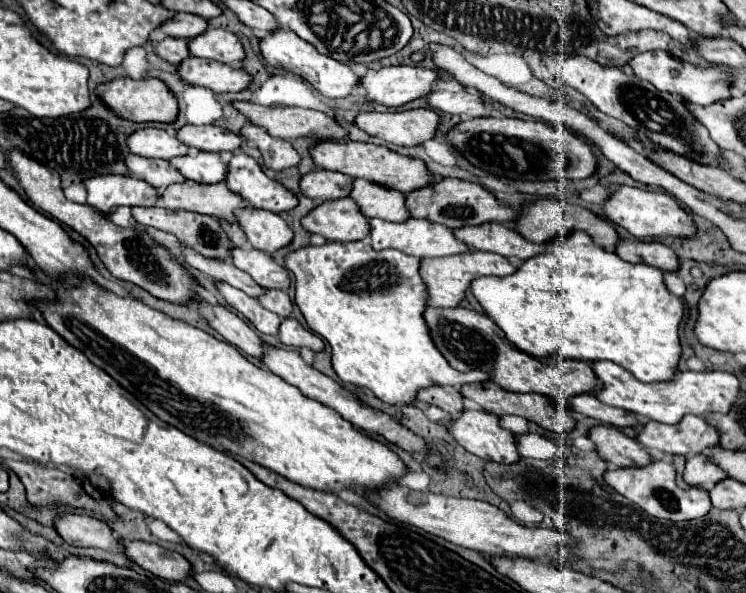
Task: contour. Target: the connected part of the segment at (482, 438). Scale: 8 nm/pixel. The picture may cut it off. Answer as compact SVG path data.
M462 410L458 418L448 422L450 436L468 452L494 460L512 464L520 456L516 452L514 434L498 426L498 416L480 410Z

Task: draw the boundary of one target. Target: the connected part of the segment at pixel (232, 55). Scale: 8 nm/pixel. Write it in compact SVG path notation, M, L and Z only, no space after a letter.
M208 28L204 34L188 40L188 52L198 58L208 58L232 66L240 64L240 60L244 58L244 50L238 36L218 28Z

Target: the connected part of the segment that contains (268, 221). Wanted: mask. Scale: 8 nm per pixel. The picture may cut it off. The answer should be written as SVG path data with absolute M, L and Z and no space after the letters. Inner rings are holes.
M244 208L236 212L236 222L244 230L248 242L268 254L286 246L294 236L278 214L260 208Z

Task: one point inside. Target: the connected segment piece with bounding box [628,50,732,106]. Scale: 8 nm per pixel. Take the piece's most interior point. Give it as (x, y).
(703, 86)

